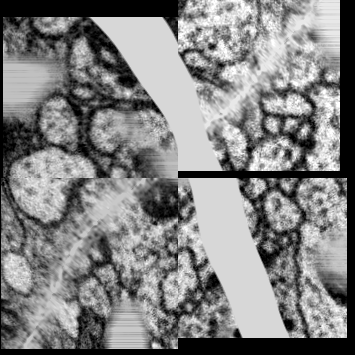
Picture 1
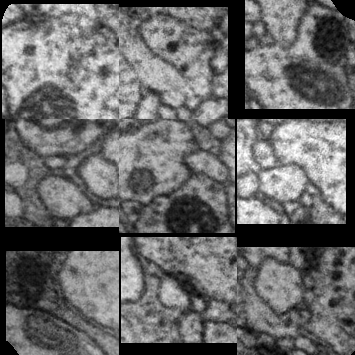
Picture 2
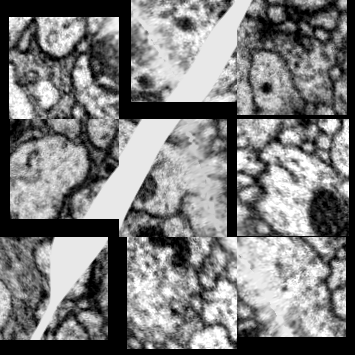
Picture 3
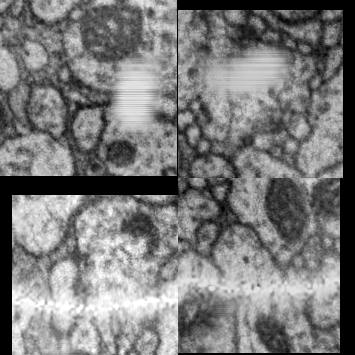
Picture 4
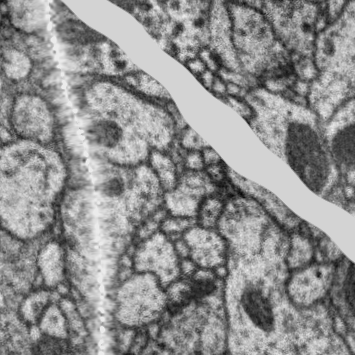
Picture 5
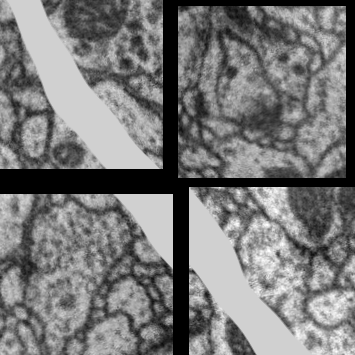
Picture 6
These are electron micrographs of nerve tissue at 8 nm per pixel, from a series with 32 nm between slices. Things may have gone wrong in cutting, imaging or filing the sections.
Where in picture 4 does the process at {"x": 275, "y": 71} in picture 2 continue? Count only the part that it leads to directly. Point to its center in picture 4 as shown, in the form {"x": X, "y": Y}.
{"x": 265, "y": 194}

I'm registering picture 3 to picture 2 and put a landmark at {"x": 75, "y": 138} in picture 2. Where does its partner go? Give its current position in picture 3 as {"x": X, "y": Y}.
{"x": 111, "y": 109}

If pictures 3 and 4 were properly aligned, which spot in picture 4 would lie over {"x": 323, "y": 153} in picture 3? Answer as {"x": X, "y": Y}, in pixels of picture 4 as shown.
{"x": 290, "y": 156}

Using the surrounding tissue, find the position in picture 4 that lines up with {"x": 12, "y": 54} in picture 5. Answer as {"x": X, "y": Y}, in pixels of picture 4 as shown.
{"x": 31, "y": 46}

